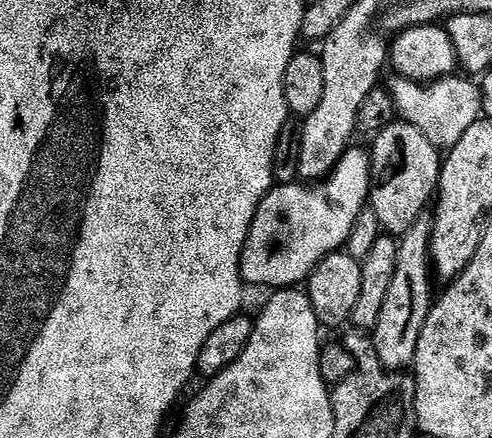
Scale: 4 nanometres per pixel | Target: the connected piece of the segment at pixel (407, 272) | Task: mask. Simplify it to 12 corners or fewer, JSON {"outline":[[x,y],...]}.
{"outline":[[424,212],[398,239],[397,272],[373,331],[387,370],[406,371],[433,305]]}

